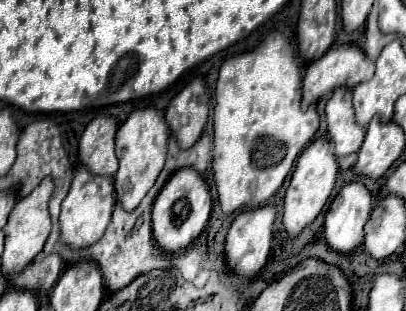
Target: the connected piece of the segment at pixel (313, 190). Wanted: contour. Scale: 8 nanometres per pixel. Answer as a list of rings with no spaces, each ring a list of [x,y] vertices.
[[[327,135],[313,141],[299,155],[291,183],[289,183],[287,193],[285,193],[285,203],[283,203],[283,207],[285,207],[283,209],[283,225],[285,225],[285,231],[289,237],[297,237],[309,223],[313,223],[317,219],[317,215],[323,211],[323,207],[325,207],[333,187],[335,187],[337,173],[339,173],[337,157],[333,153],[333,143]]]

